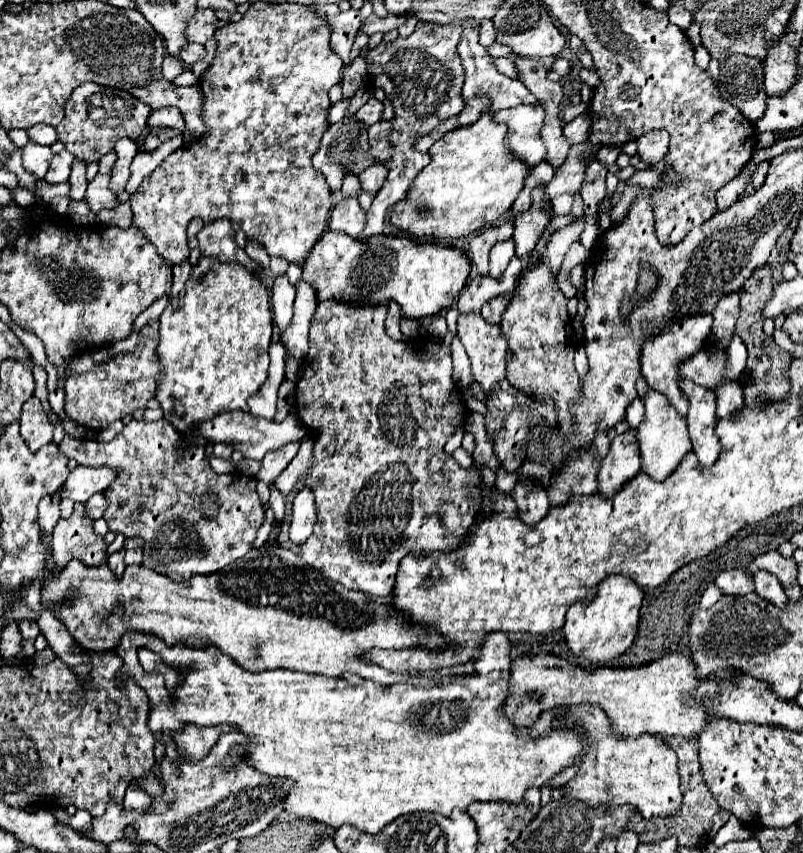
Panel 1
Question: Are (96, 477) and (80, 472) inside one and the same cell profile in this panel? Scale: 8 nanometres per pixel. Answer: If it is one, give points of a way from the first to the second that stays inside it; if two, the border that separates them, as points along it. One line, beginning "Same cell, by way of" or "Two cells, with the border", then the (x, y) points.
Same cell, by way of (89, 472)

